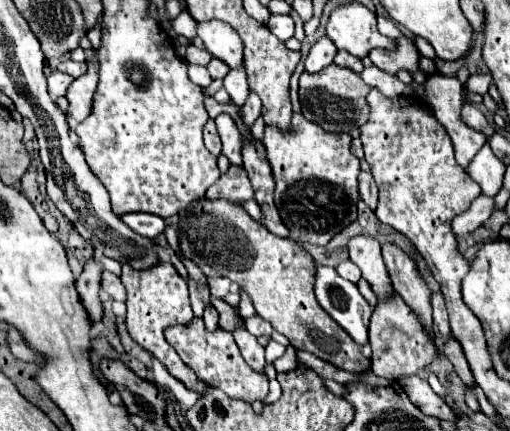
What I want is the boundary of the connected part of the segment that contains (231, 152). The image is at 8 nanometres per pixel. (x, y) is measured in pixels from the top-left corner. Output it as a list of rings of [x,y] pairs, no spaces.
[[[219,114],[215,118],[217,130],[223,142],[223,154],[231,164],[241,164],[241,132],[229,114]]]

